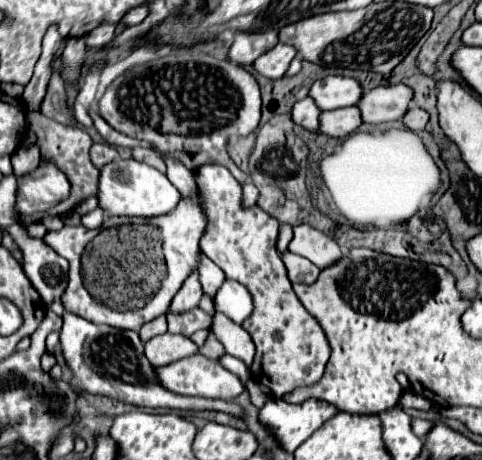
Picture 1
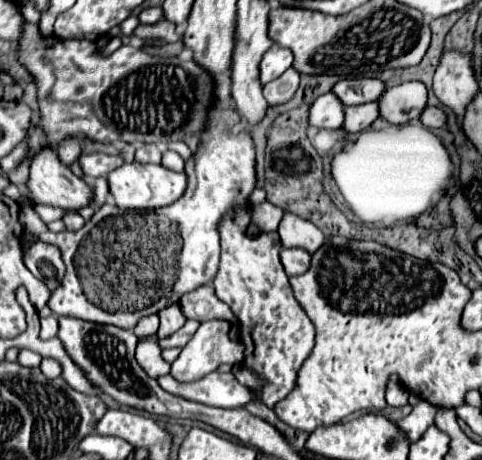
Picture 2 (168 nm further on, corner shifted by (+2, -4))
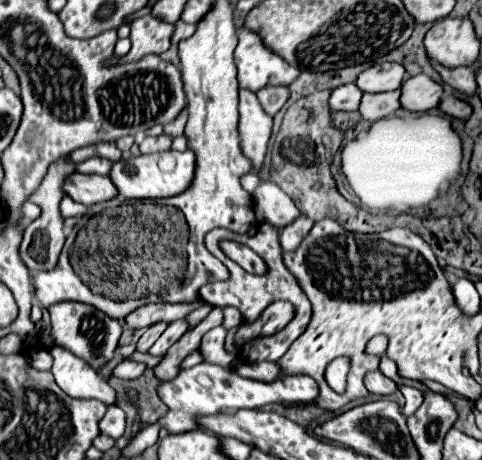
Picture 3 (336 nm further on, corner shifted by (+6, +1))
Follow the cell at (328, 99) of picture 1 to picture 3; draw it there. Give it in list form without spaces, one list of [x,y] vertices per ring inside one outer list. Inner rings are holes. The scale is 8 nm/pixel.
[[[383,62],[383,64],[375,64],[367,68],[365,72],[361,72],[355,84],[361,92],[389,92],[401,86],[403,74],[405,70],[401,64]]]

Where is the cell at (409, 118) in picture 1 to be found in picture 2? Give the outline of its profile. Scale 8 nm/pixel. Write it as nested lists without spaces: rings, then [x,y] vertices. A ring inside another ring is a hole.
[[[427,107],[421,115],[421,121],[427,125],[427,127],[445,127],[447,123],[447,113],[439,107]]]

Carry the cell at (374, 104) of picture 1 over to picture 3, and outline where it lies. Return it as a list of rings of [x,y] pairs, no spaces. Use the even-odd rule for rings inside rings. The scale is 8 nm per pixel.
[[[413,76],[401,84],[401,108],[409,112],[427,112],[439,104],[443,86],[433,82],[429,76]]]

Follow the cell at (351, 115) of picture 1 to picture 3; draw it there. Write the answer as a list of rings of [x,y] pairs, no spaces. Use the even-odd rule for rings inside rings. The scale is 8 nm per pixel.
[[[399,90],[383,92],[383,94],[363,94],[357,112],[359,112],[361,120],[375,122],[375,120],[381,120],[381,118],[397,112],[399,110],[397,100],[399,100]]]

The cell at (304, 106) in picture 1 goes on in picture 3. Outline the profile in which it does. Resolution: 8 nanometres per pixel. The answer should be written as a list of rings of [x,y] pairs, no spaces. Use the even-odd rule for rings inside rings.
[[[343,84],[335,90],[331,90],[331,96],[329,96],[329,108],[333,112],[339,112],[339,110],[357,110],[357,104],[361,100],[363,92],[355,86],[355,84]]]

